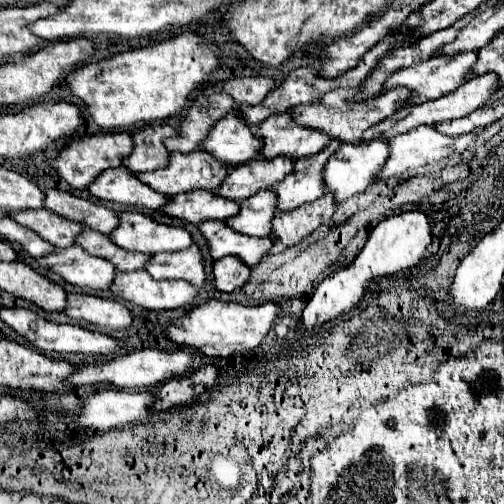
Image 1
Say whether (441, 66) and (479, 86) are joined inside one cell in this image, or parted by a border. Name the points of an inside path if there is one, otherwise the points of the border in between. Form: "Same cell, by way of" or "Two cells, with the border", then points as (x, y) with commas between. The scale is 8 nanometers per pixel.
Two cells, with the border (407, 104), (420, 104), (439, 99), (444, 95), (448, 95), (448, 93), (452, 93), (462, 83), (465, 83), (465, 80), (469, 80), (472, 77)

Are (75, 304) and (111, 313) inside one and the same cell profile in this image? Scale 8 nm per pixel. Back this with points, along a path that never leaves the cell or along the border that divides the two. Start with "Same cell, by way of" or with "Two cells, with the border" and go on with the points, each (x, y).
Same cell, by way of (90, 302)

